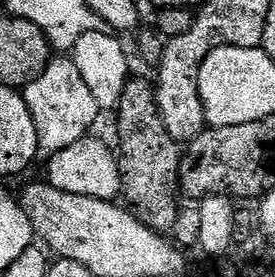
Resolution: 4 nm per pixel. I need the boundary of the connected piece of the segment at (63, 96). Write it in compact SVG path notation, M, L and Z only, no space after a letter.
M60 55L49 61L46 71L32 81L30 92L32 118L38 131L37 158L51 159L58 155L60 149L89 136L93 132L92 124L102 117L102 110L98 103L94 103L94 94L90 87L86 87L82 75L78 75L78 67L72 62L71 56Z

